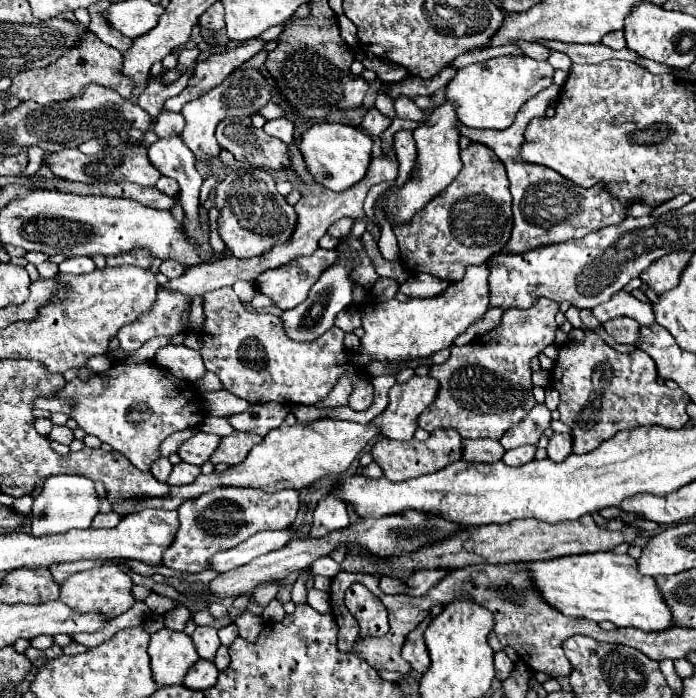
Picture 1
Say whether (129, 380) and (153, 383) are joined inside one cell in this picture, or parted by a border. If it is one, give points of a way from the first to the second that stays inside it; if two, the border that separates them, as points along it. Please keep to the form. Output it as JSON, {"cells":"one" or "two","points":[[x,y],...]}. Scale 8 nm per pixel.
{"cells":"one","points":[[141,383]]}

